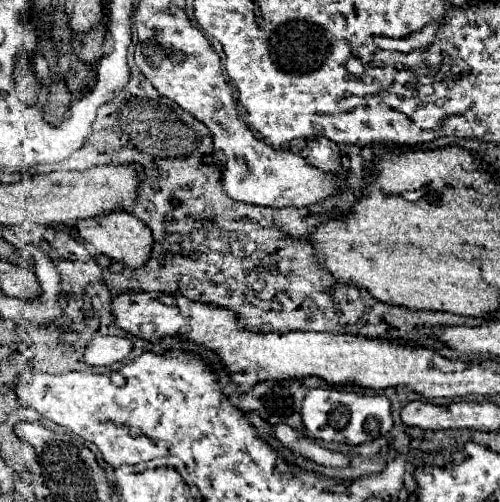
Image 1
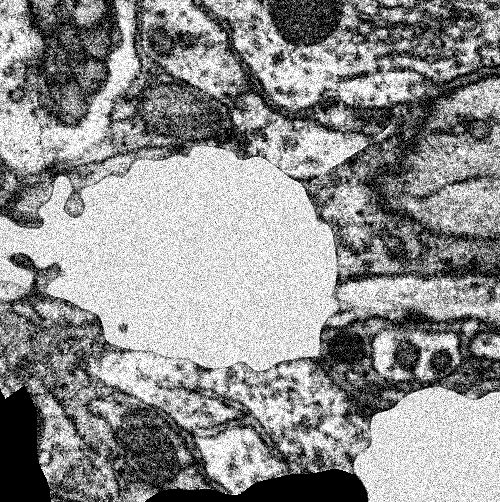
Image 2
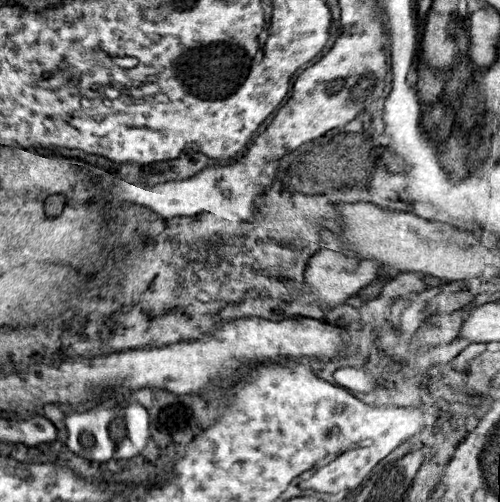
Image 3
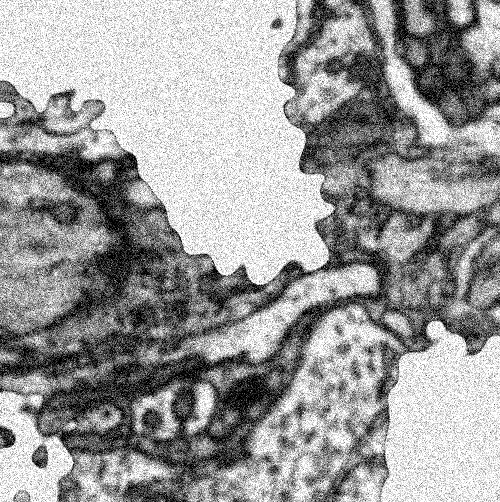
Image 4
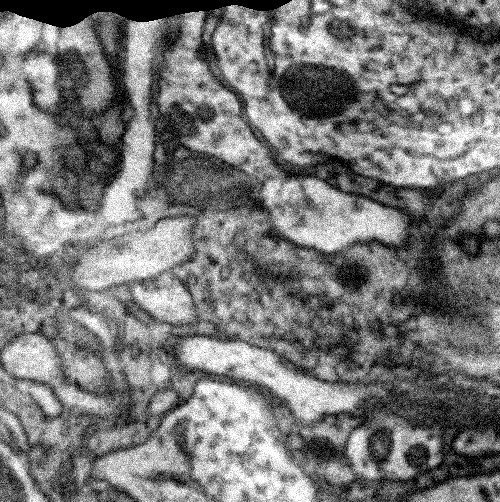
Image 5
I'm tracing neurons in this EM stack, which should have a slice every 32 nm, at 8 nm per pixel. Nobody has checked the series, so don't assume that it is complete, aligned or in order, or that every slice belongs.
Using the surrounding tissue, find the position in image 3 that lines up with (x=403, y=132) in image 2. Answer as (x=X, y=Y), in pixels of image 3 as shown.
(x=121, y=196)

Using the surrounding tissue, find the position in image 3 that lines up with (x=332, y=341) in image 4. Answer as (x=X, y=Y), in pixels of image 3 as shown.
(x=265, y=393)

